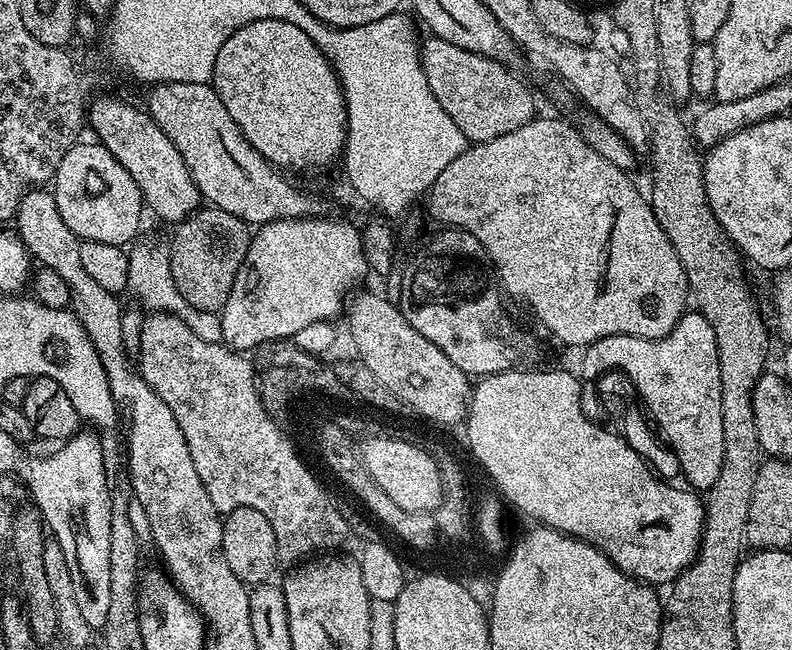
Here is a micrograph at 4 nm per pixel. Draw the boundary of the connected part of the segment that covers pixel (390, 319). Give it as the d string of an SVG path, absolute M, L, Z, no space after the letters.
M364 292L361 296L355 296L351 297L347 305L346 316L348 314L348 332L352 335L352 344L356 347L355 355L358 359L370 368L378 382L391 392L404 408L413 408L418 415L425 416L436 424L456 424L459 420L461 423L468 414L470 377L458 370L458 366L454 366L454 362L450 362L450 358L446 358L446 354L442 354L442 350L438 350L434 342L422 338L422 334L418 334L418 330L414 330L414 326L406 322L400 312L399 303L392 301L391 304L386 297L379 296L376 292Z

